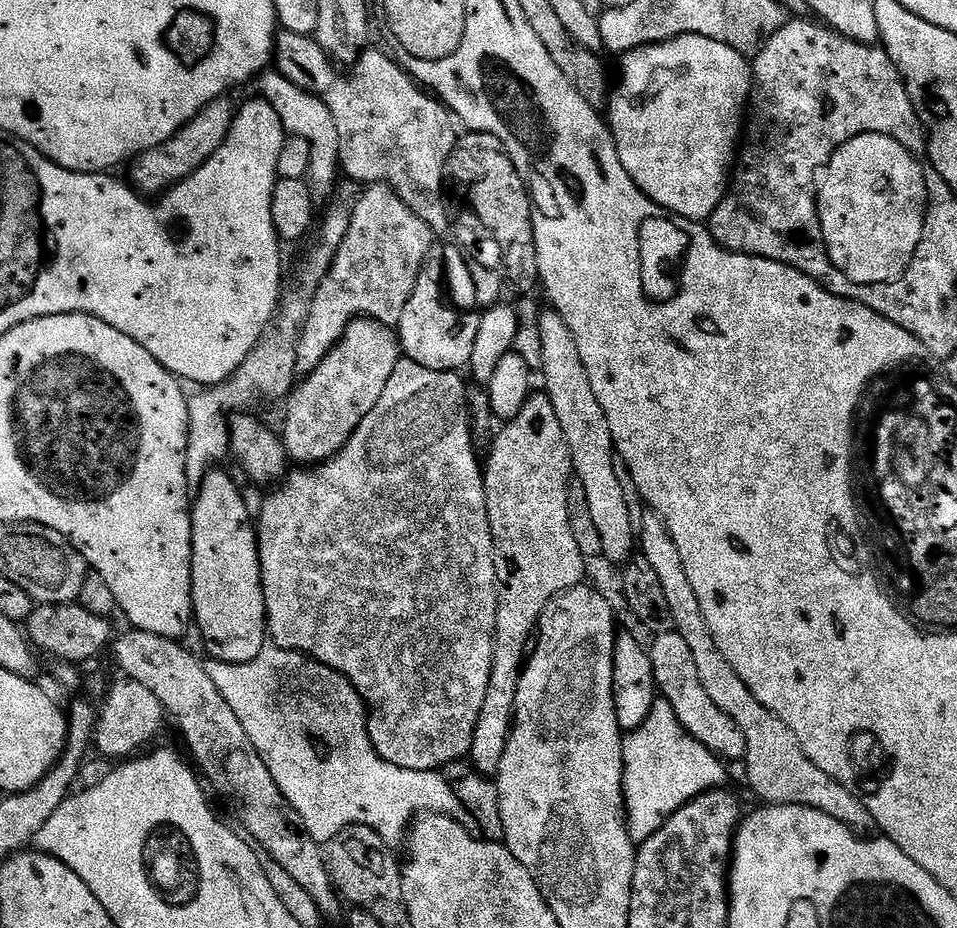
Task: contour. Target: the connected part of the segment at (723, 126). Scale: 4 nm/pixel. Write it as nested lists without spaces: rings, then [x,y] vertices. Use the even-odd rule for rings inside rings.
[[[675,36],[673,40],[664,40],[660,44],[644,44],[632,52],[625,52],[621,60],[624,61],[620,64],[620,81],[617,84],[615,81],[606,101],[606,124],[610,129],[611,142],[615,145],[616,154],[626,174],[648,199],[654,201],[657,206],[673,217],[684,222],[707,221],[722,202],[730,183],[730,169],[734,164],[734,153],[737,151],[738,141],[742,136],[742,121],[745,119],[752,95],[752,65],[749,57],[731,48],[730,45],[724,43],[723,39],[715,40],[705,36]]]

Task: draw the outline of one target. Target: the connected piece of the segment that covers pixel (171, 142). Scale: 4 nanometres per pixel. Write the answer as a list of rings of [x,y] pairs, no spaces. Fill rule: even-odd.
[[[221,98],[207,104],[191,122],[176,136],[171,136],[157,148],[150,148],[140,153],[131,161],[132,180],[137,192],[148,198],[156,198],[168,191],[173,184],[182,182],[194,174],[222,146],[226,134],[232,125],[234,115],[233,105],[227,104],[227,99]]]

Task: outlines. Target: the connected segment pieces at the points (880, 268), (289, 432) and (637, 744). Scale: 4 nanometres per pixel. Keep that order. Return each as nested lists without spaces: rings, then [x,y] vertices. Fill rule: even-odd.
[[[865,132],[843,141],[816,173],[814,191],[817,220],[825,252],[833,266],[847,277],[849,283],[892,283],[909,268],[913,254],[923,240],[928,197],[924,172],[913,156],[915,155],[896,139],[888,135]]]
[[[367,318],[349,321],[340,340],[322,358],[319,366],[287,393],[282,439],[289,461],[297,460],[300,466],[315,466],[338,452],[362,418],[374,410],[390,374],[401,359],[400,341],[389,325]]]
[[[656,699],[642,726],[624,736],[624,810],[633,845],[643,844],[668,817],[703,792],[723,789],[728,776],[723,762],[684,729],[669,700]]]

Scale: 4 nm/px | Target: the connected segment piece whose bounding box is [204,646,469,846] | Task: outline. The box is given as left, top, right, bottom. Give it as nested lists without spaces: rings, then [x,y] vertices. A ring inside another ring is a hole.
[[[265,646],[256,657],[245,664],[222,664],[218,660],[209,659],[204,664],[204,669],[206,674],[210,674],[210,682],[214,682],[214,686],[218,686],[218,694],[222,694],[222,698],[226,698],[230,710],[234,710],[238,722],[242,722],[242,730],[246,730],[254,750],[258,750],[266,770],[270,770],[278,790],[288,799],[289,806],[298,814],[298,818],[304,823],[304,829],[308,831],[310,838],[316,840],[317,844],[327,846],[342,830],[358,827],[374,830],[381,841],[384,839],[388,844],[397,843],[396,845],[399,845],[405,839],[412,821],[421,814],[448,816],[451,820],[461,822],[469,819],[467,810],[455,796],[453,785],[449,781],[444,781],[440,777],[443,775],[439,771],[406,770],[402,766],[394,766],[390,762],[386,762],[376,753],[368,738],[364,700],[356,693],[355,686],[342,673],[335,672],[330,666],[320,664],[317,660],[313,660],[311,656],[305,656],[303,652],[291,652],[288,648]]]

